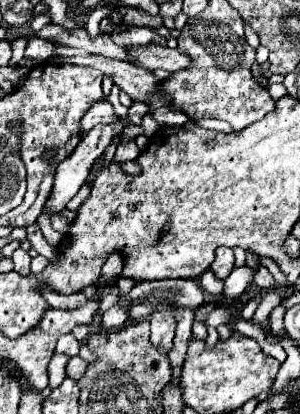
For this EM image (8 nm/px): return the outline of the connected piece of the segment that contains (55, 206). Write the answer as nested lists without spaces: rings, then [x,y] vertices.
[[[117,118],[111,124],[93,126],[87,134],[83,134],[75,152],[69,158],[65,158],[63,162],[59,162],[59,166],[57,166],[53,192],[43,208],[45,212],[57,214],[67,206],[67,202],[79,192],[79,188],[87,180],[89,168],[95,162],[95,158],[105,152],[105,148],[123,130],[123,126],[125,126],[123,120]]]

